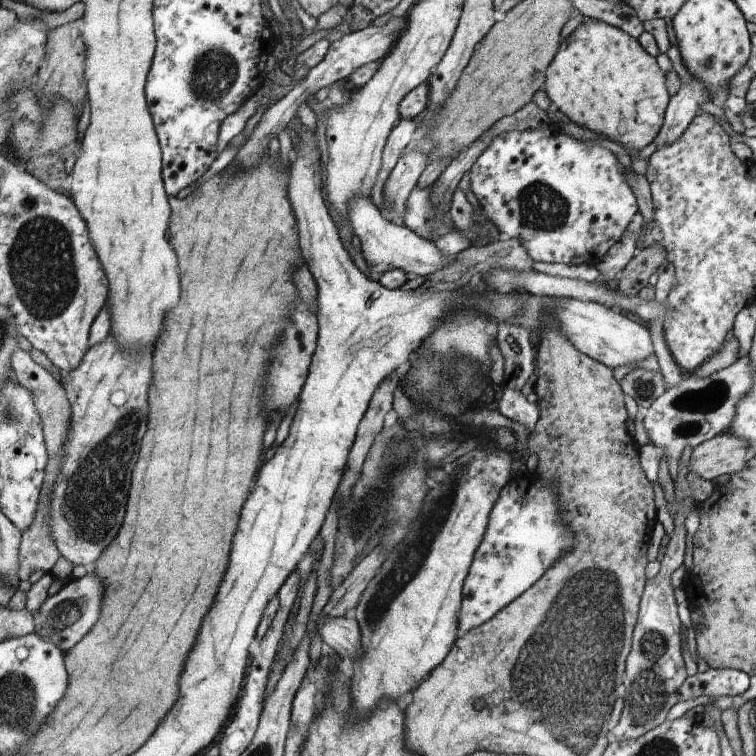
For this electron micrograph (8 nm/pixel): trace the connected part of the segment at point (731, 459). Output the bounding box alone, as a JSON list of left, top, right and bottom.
[688,431,749,480]

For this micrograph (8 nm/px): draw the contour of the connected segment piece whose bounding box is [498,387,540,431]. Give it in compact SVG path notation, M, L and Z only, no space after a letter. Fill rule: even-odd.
M504 387L498 412L502 413L508 420L526 426L529 431L534 428L540 416L537 403L528 402L518 390L512 390L508 387Z

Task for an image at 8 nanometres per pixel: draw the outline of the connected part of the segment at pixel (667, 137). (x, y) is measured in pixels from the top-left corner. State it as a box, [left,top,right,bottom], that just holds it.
[654,77,710,150]

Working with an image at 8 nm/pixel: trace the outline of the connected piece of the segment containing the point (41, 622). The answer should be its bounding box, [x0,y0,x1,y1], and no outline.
[33,571,104,652]

